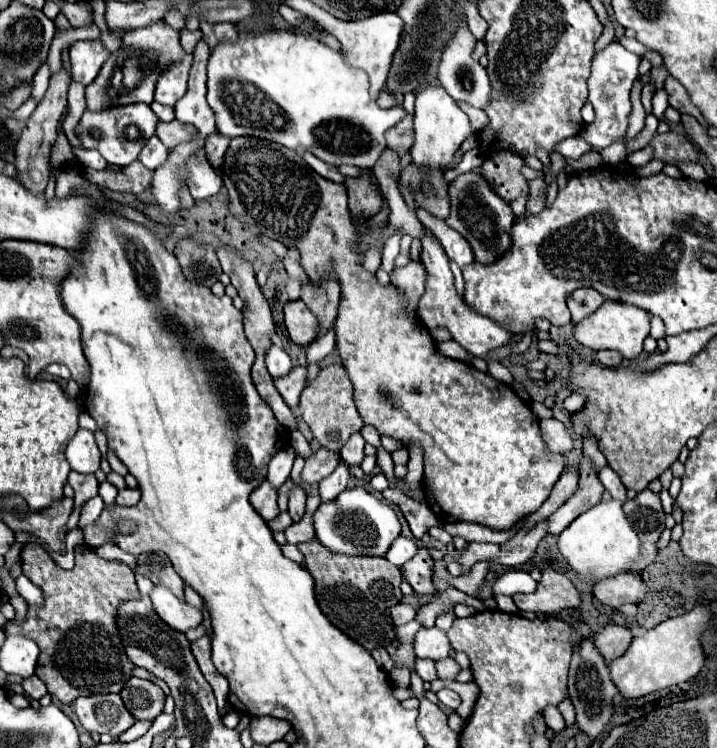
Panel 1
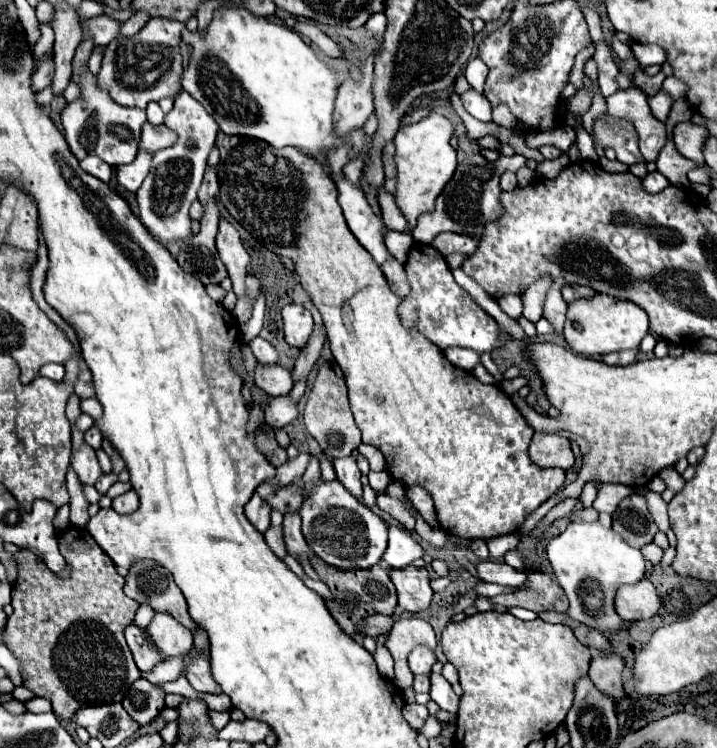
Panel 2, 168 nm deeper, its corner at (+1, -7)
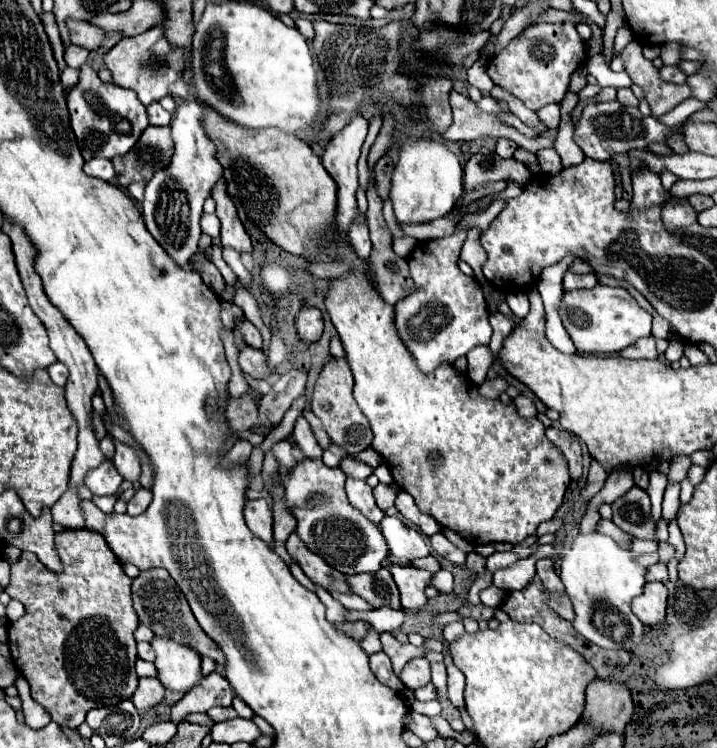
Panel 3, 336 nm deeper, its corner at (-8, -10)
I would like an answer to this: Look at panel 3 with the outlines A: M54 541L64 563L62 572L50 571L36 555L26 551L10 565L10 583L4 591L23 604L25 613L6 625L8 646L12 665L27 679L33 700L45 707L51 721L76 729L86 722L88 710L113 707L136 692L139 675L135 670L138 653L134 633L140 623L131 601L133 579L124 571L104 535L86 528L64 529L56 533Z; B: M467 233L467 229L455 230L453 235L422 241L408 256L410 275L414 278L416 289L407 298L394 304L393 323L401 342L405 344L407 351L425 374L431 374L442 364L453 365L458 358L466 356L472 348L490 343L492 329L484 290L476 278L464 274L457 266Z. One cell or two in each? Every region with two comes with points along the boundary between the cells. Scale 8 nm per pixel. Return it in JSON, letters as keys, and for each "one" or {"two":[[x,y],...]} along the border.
{"A":"one","B":"one"}

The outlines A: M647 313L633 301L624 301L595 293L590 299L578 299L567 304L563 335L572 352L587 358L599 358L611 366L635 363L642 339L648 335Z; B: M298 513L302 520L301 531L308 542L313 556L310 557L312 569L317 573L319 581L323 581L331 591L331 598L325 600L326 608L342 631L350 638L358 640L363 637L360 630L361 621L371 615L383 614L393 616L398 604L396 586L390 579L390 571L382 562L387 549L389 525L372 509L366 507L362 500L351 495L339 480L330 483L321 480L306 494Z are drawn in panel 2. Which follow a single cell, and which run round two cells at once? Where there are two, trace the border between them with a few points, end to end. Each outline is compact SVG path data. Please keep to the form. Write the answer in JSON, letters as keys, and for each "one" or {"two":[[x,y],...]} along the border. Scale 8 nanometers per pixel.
{"A":{"two":[[638,350],[629,349],[607,352],[598,357]]},"B":{"two":[[314,555],[342,569],[367,568],[381,561]]}}

